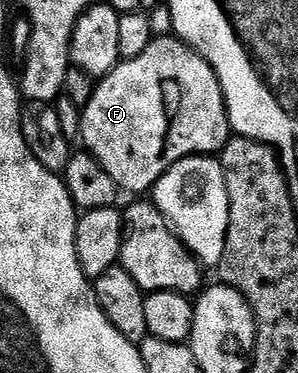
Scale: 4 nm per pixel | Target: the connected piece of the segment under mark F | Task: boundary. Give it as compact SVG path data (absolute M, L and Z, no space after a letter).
M174 34L154 37L137 58L120 62L96 83L93 98L81 109L82 147L124 193L150 193L177 162L190 156L218 154L232 135L227 103L213 66Z

